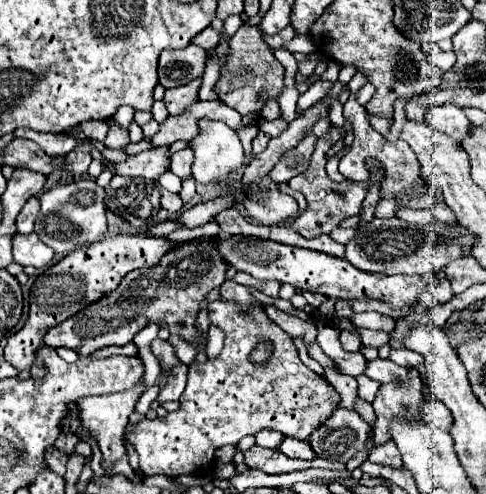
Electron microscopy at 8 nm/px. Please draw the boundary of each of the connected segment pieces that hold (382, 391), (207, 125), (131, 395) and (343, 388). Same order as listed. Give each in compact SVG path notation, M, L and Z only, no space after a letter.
M414 367L408 369L406 381L390 381L380 385L376 399L372 401L372 407L376 411L376 443L390 441L388 423L394 415L402 415L404 419L422 419L422 415L418 413L418 401L422 399L422 379Z
M200 119L198 121L198 133L194 139L188 141L190 149L194 151L194 161L192 161L192 175L200 183L216 183L230 173L238 171L244 165L244 151L242 143L236 135L234 129L230 129L222 121L212 121L212 119Z
M140 381L140 383L136 383L134 387L130 387L128 391L124 391L124 393L94 395L94 397L82 397L82 399L76 401L76 407L78 407L78 411L80 411L80 421L82 421L82 425L84 425L84 427L90 431L90 435L94 435L96 441L98 441L98 447L100 447L102 459L104 459L104 463L102 463L104 469L112 469L112 465L114 465L116 459L126 457L124 439L122 439L124 427L128 425L128 417L130 417L130 413L134 411L134 407L136 407L140 395L144 393L144 389L146 389L146 385L144 385L144 381Z
M324 369L324 375L330 383L334 383L334 389L338 391L340 395L340 407L354 407L354 395L356 395L356 379L354 377L348 377L348 375L340 375L336 373L334 369L328 371Z

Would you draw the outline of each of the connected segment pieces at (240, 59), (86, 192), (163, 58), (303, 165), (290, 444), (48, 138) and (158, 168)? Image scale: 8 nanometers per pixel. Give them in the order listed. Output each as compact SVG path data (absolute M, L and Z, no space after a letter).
M242 25L228 43L224 67L220 69L220 79L214 85L214 93L222 103L236 109L244 117L248 113L258 113L262 103L266 103L266 99L276 99L282 89L282 65L264 43L258 27Z
M76 181L68 185L56 185L40 195L40 213L34 225L38 237L50 245L56 257L64 257L74 247L90 245L106 235L106 209L104 209L104 189L94 181Z
M190 43L182 49L166 49L160 53L158 61L158 79L164 87L186 85L202 77L206 67L204 49Z
M310 133L294 149L286 151L282 155L282 159L274 165L274 169L269 173L271 179L276 183L288 183L292 177L304 173L310 165L310 157L314 153L316 139L318 137L314 133Z
M284 435L282 443L278 445L278 451L282 451L284 455L292 457L292 459L314 459L316 455L310 451L310 445L302 439L296 439L296 437L290 437L290 435Z
M18 128L13 132L16 138L26 138L36 142L51 158L66 156L74 149L74 141L82 141L70 135L39 133L29 128Z
M166 147L158 149L148 149L138 155L128 157L126 161L108 161L104 159L104 165L114 173L114 175L126 175L126 177L144 177L144 179L158 179L164 171L168 171L168 157L166 157Z

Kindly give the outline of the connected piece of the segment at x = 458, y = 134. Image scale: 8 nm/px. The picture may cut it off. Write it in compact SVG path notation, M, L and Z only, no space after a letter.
M452 103L432 105L426 111L426 123L458 141L462 141L470 129L470 121L464 115L464 111Z

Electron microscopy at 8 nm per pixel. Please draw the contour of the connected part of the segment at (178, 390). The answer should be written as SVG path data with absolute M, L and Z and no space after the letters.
M178 363L170 371L166 387L162 387L162 391L160 391L158 403L162 403L162 401L178 401L180 399L184 387L186 387L186 373L188 373L188 367L184 363Z

